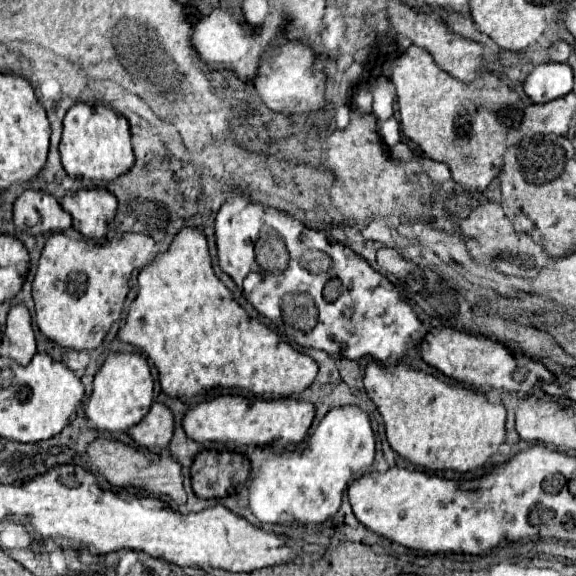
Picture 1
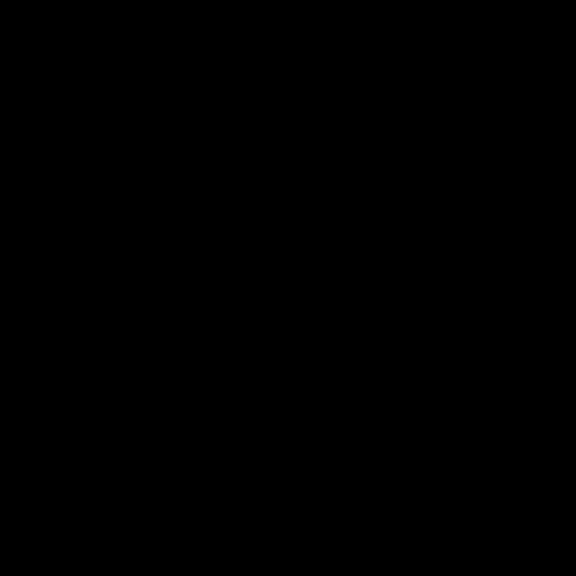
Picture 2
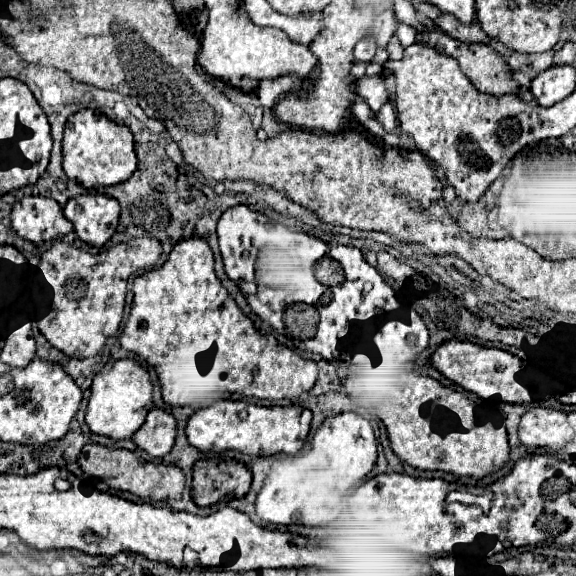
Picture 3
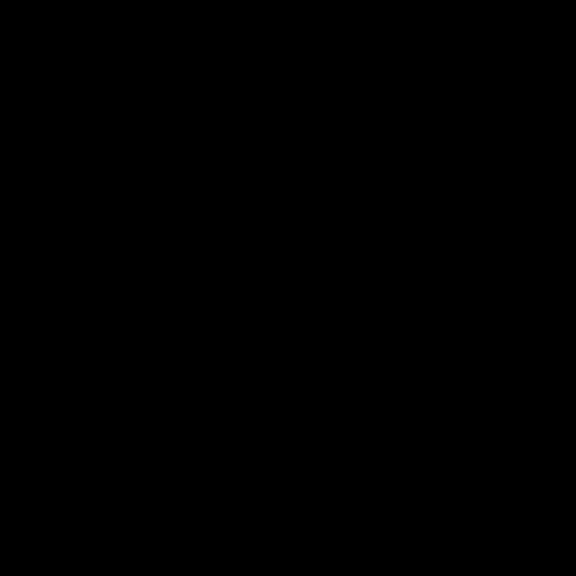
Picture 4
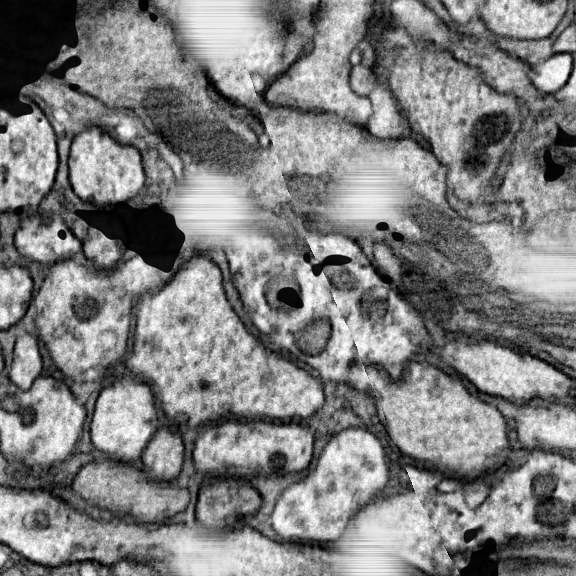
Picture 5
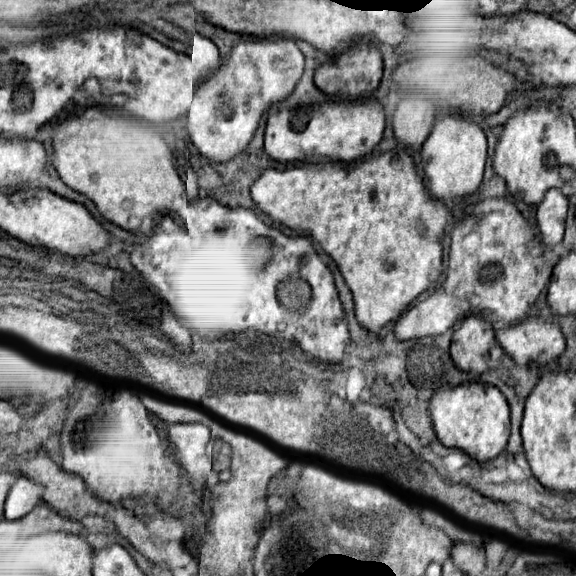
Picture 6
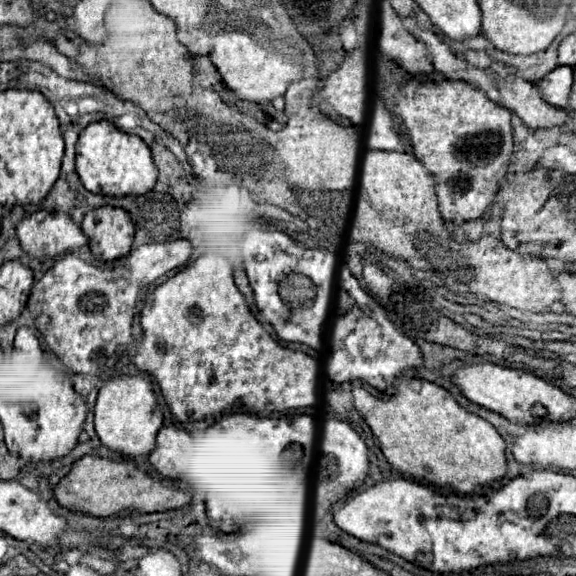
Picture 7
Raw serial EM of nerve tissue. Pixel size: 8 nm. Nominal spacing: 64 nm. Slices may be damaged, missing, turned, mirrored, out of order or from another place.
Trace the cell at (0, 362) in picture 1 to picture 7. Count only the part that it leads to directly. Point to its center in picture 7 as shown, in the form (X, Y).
(41, 419)

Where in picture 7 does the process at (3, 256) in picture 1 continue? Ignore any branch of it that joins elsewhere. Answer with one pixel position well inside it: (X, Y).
(8, 298)

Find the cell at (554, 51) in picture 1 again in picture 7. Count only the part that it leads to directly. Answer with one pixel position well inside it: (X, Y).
(575, 46)

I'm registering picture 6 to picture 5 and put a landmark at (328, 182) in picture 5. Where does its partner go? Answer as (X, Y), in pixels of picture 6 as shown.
(238, 385)

